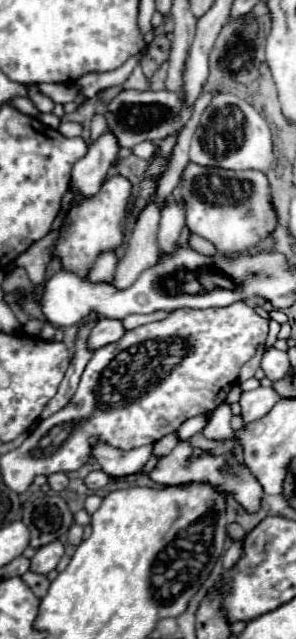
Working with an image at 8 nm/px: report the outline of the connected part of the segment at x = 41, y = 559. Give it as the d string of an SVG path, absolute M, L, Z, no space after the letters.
M55 541L55 543L49 543L47 547L41 547L37 549L37 553L33 555L31 559L31 571L33 573L39 573L39 575L47 575L49 571L55 569L55 565L59 563L63 555L63 543L61 541Z

